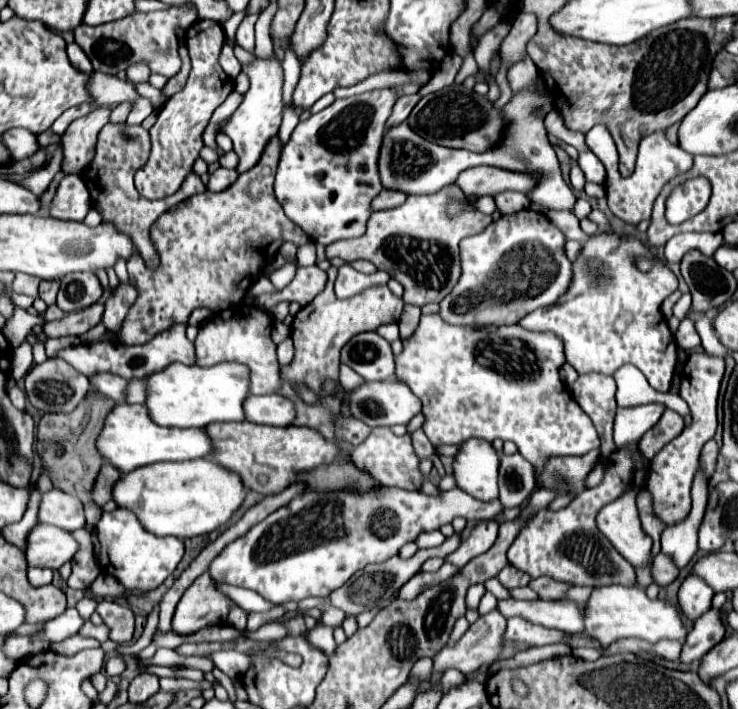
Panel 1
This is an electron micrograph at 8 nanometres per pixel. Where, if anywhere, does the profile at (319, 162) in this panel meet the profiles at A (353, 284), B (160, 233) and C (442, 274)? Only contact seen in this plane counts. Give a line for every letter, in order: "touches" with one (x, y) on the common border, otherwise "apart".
A: apart
B: touches (280, 203)
C: touches (353, 237)

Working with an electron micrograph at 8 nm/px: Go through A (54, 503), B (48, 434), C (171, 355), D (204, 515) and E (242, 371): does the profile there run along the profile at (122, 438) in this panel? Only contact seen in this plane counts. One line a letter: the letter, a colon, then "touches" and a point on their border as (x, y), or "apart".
A: apart
B: touches (99, 433)
C: apart
D: touches (165, 461)
E: touches (169, 425)

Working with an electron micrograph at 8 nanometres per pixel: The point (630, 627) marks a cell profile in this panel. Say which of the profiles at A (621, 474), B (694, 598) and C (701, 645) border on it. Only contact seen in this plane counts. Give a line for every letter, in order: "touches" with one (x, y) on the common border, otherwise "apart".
A: touches (615, 584)
B: touches (683, 613)
C: touches (689, 631)

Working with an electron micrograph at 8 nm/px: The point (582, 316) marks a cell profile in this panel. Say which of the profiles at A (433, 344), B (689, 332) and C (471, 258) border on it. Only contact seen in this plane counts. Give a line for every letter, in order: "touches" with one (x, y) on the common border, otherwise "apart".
A: touches (547, 331)
B: touches (675, 339)
C: touches (557, 301)

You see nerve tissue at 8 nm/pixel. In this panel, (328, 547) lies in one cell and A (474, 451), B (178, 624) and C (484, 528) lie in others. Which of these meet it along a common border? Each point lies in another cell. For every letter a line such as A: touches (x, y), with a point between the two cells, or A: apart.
A: touches (474, 496)
B: touches (211, 579)
C: touches (484, 520)

